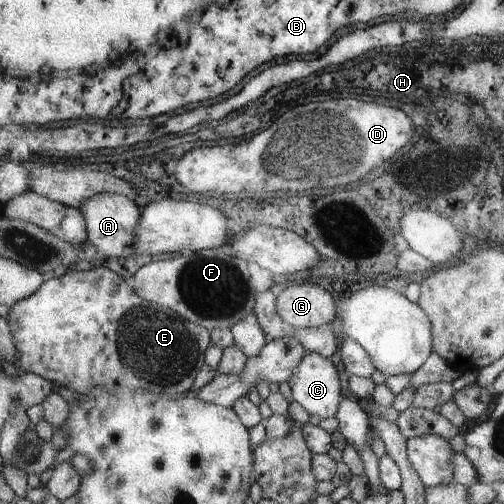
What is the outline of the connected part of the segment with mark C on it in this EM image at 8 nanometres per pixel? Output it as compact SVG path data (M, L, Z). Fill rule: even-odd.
M306 353L286 381L292 400L307 414L316 414L321 419L335 416L342 396L337 369L330 358Z

